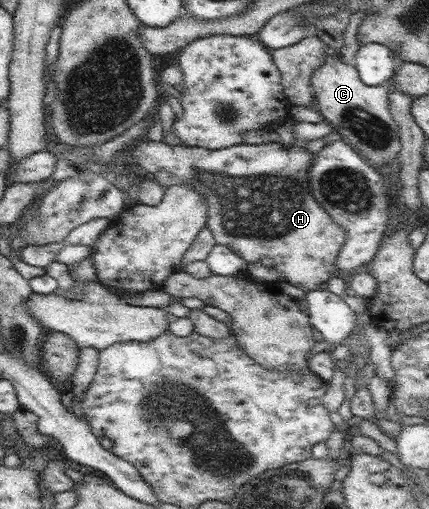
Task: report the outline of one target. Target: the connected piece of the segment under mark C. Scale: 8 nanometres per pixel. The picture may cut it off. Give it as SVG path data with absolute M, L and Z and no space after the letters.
M334 53L328 54L324 58L320 68L312 74L311 83L316 96L315 107L322 113L325 120L341 134L343 140L350 144L354 150L358 150L362 156L366 157L372 166L376 168L389 166L392 160L399 156L401 136L398 124L396 124L391 115L386 85L371 87L368 84L364 84L355 65L342 62Z

